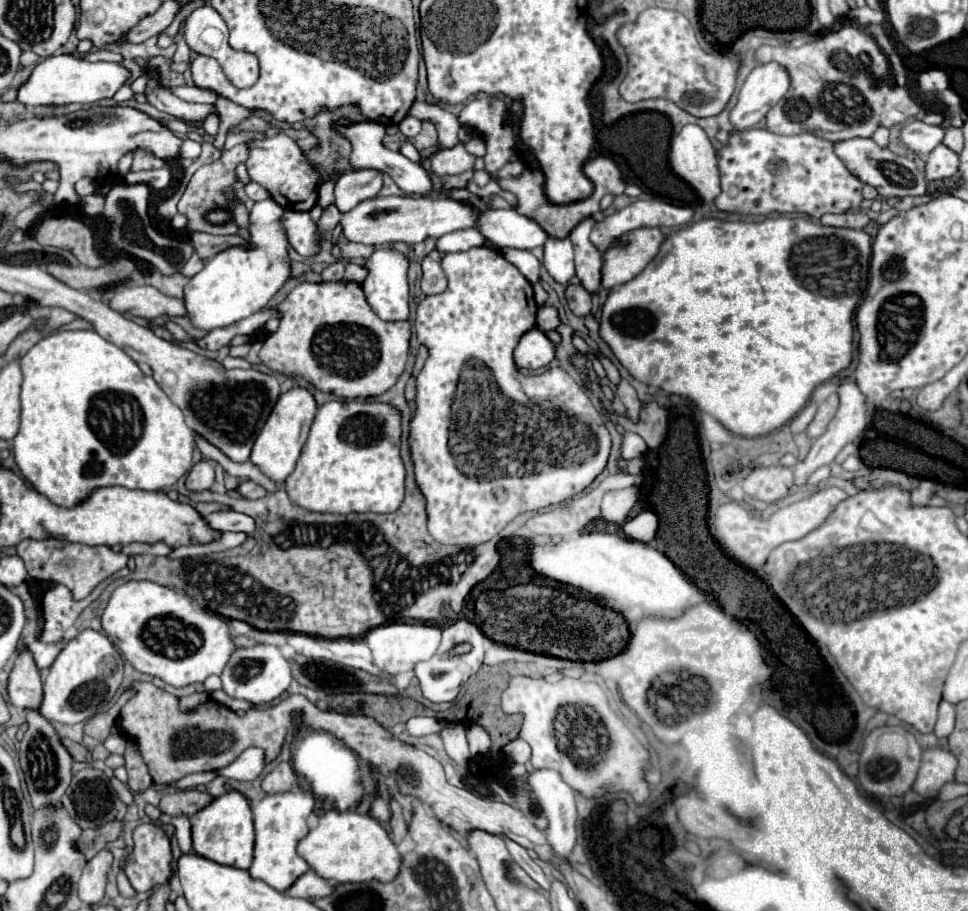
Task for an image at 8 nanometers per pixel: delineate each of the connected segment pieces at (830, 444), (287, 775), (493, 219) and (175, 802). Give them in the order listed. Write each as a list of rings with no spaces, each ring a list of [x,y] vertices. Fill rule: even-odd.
[[[845,382],[845,384],[839,386],[837,392],[839,392],[839,400],[841,400],[841,402],[839,402],[839,410],[837,410],[835,418],[829,422],[827,432],[825,432],[823,436],[815,438],[813,444],[811,444],[811,448],[809,448],[809,452],[805,454],[805,458],[799,460],[799,462],[793,466],[793,476],[795,476],[795,486],[797,486],[797,488],[803,488],[803,486],[807,484],[809,476],[811,476],[817,468],[821,468],[821,466],[825,466],[825,464],[831,464],[831,462],[835,460],[835,456],[841,452],[841,448],[843,448],[845,444],[853,442],[853,440],[865,430],[865,426],[867,426],[867,420],[865,420],[867,404],[865,404],[865,396],[859,392],[857,384],[855,384],[855,382]]]
[[[281,762],[263,778],[261,788],[267,794],[277,794],[277,792],[291,790],[295,782],[297,782],[297,776],[295,776],[295,770],[291,768],[291,764],[289,762]]]
[[[453,190],[453,192],[449,192],[449,196],[481,208],[479,230],[497,248],[533,250],[537,246],[543,246],[549,240],[547,232],[543,232],[543,228],[539,224],[535,224],[535,220],[519,214],[513,208],[511,210],[487,208],[481,198],[473,196],[467,190]]]
[[[179,790],[179,792],[169,792],[161,798],[159,810],[163,814],[171,816],[193,816],[197,810],[207,806],[213,798],[207,792],[197,792],[197,790]]]

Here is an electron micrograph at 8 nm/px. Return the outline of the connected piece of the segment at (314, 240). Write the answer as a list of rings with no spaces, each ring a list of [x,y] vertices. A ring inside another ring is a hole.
[[[285,210],[281,216],[283,230],[287,234],[287,242],[301,256],[313,256],[319,250],[319,234],[315,222],[307,212]]]

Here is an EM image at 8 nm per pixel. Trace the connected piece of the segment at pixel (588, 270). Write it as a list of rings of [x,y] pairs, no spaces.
[[[593,218],[581,220],[577,228],[569,234],[573,246],[575,246],[575,268],[577,268],[577,278],[581,280],[583,288],[589,294],[599,292],[601,288],[601,266],[603,258],[599,250],[589,242],[589,234],[593,228]]]

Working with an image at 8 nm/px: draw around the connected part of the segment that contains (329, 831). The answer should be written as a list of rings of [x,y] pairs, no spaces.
[[[329,810],[319,818],[319,824],[299,840],[297,854],[309,864],[309,868],[331,882],[391,882],[401,864],[401,856],[391,842],[385,828],[371,816],[359,812]]]

